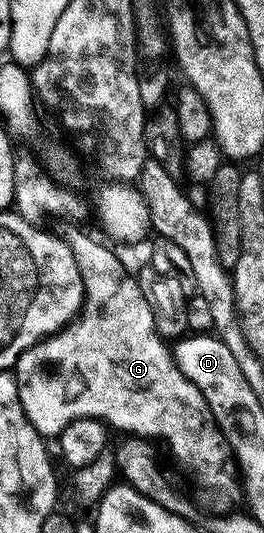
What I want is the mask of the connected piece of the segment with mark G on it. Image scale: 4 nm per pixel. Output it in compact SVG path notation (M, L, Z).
M81 226L67 227L70 228L64 231L64 238L76 257L76 265L84 281L86 302L77 319L32 345L17 361L18 396L28 421L32 421L43 437L61 435L63 429L77 419L98 419L107 428L128 431L124 433L132 437L151 441L163 439L170 453L178 451L178 455L186 460L195 473L193 482L210 491L210 503L215 512L233 512L239 506L237 503L241 504L244 499L242 480L234 462L234 451L218 428L212 409L208 409L204 393L200 393L200 389L180 373L171 344L156 329L148 297L144 297L137 278L133 274L126 275L121 257L100 240L93 239L88 232L81 231L78 228Z

